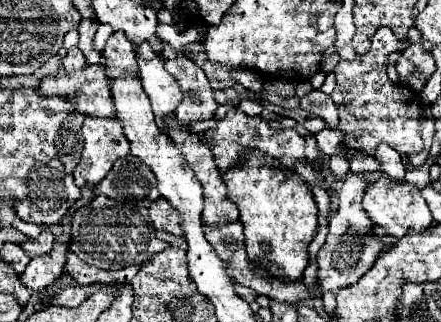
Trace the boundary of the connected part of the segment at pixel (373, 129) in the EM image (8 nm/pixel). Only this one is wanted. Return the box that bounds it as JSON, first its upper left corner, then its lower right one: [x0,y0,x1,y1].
[331,28,423,156]

